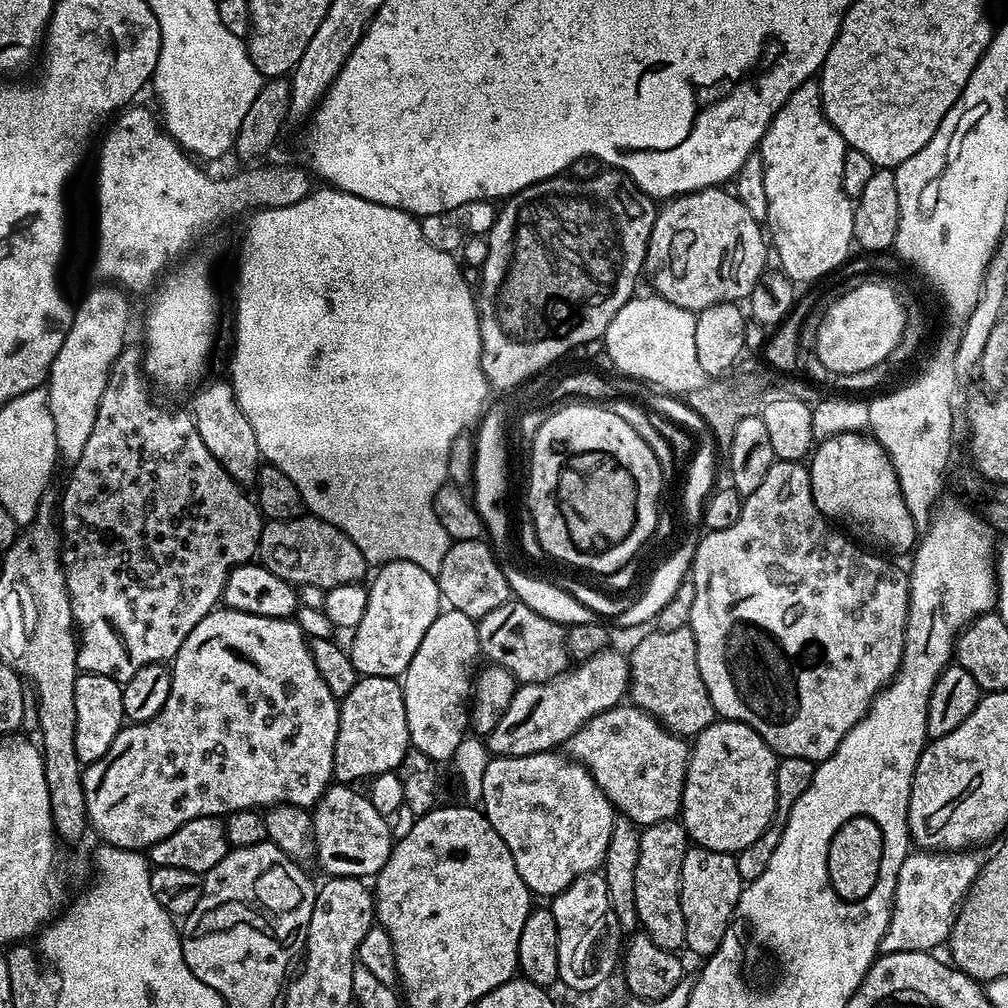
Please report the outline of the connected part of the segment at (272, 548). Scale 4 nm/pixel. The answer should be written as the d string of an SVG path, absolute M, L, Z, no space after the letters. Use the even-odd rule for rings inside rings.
M305 514L296 520L270 520L261 527L259 563L269 568L278 578L290 582L293 586L305 584L325 590L343 584L363 581L364 571L370 568L368 559L330 522L317 516Z

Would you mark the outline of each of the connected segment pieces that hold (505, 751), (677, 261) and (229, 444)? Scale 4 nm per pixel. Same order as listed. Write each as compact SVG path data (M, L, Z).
M605 650L594 654L594 658L579 661L561 676L555 676L553 680L547 680L545 684L520 684L514 698L510 698L510 706L506 714L498 722L498 726L494 726L494 730L486 737L489 753L492 756L525 756L526 754L551 752L559 749L559 744L560 747L567 745L568 739L586 722L590 722L590 718L617 707L623 701L620 699L625 699L630 673L628 656L625 653L612 651Z
M724 186L703 188L685 196L677 196L657 211L644 259L644 270L647 283L655 295L684 310L699 314L703 308L715 304L747 301L760 276L766 272L764 263L768 256L770 260L770 244L761 221L754 219L750 210L742 206L735 191Z
M227 379L210 380L195 389L196 397L192 400L192 408L190 407L190 415L196 421L198 434L202 434L206 450L210 450L214 458L218 458L230 478L234 478L241 486L255 485L256 476L262 467L258 438L254 438L254 429L251 428L250 422L246 422L246 414L242 414L234 398L231 383Z

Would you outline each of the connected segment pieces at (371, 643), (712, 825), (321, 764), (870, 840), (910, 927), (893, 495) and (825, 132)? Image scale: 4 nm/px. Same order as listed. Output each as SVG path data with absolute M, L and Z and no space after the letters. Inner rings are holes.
M393 562L391 564L381 564L375 569L376 577L373 578L372 584L367 585L368 597L366 598L366 611L362 614L362 622L358 622L358 626L351 633L352 636L352 648L347 649L347 654L350 659L352 659L352 665L354 670L360 676L390 676L393 678L403 677L404 672L407 667L410 666L411 659L414 658L415 651L418 650L418 646L422 643L423 635L426 634L426 630L430 629L433 625L434 620L438 618L442 611L442 597L440 595L440 587L438 582L435 580L433 573L422 570L418 566L413 564L407 565L403 562ZM408 572L408 576L412 580L404 580L404 575Z
M717 719L691 741L688 769L680 799L679 819L688 831L689 841L715 852L740 852L770 826L776 809L776 766L778 757L771 746L750 726L737 720Z
M217 606L213 608L190 634L186 634L186 642L178 650L178 654L170 662L172 669L172 685L170 698L166 698L166 706L154 718L129 723L110 742L110 750L98 762L87 765L83 769L82 790L86 794L86 814L91 831L97 832L103 843L112 844L115 848L135 848L147 850L158 842L170 838L178 826L203 816L228 817L238 810L267 810L273 805L293 804L296 807L311 810L322 798L324 791L334 780L334 742L338 738L338 714L340 700L326 686L322 674L312 657L309 637L296 624L295 619L262 618L258 614L246 614L242 610L234 610Z
M876 816L864 820L862 826L864 832L856 828L843 834L841 828L832 828L828 848L824 848L824 884L828 884L828 892L840 904L864 904L876 892L876 884L880 884L880 868L884 868L884 828L880 828Z
M912 850L909 851L908 857L902 862L902 870L898 870L898 882L894 890L894 898L892 899L892 913L890 914L890 922L886 934L880 943L880 952L932 952L936 947L943 945L947 941L948 936L952 932L952 927L956 921L956 914L960 911L960 905L963 904L965 896L968 895L972 888L972 883L976 880L976 875L980 873L982 867L981 857L976 857L977 853L972 850L963 852L930 852L927 850Z
M864 432L829 436L815 445L811 460L808 473L814 502L829 522L843 526L861 545L893 557L907 557L916 548L918 525L906 510L894 466L877 440Z
M815 79L808 80L772 116L766 134L760 140L758 155L764 163L766 174L766 221L767 231L770 233L770 244L774 249L774 256L780 259L779 271L783 272L797 285L808 284L811 280L820 280L828 276L848 256L848 251L854 248L852 235L854 234L853 197L846 194L842 186L842 166L846 145L842 134L834 130L834 126L826 118L820 86Z

